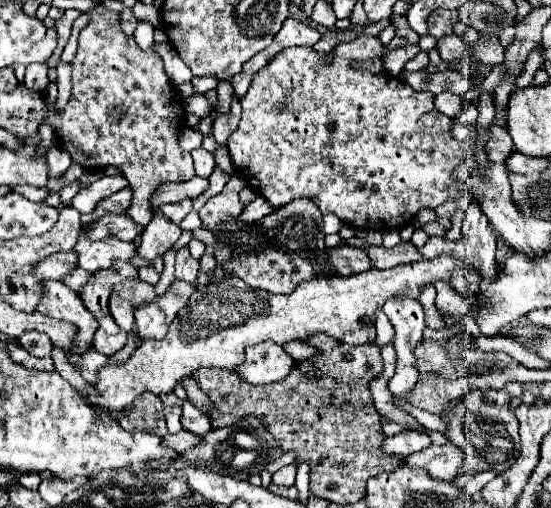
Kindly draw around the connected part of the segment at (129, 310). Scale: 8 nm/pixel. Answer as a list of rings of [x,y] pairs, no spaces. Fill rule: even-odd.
[[[136,280],[122,282],[120,286],[114,286],[114,292],[110,296],[110,312],[116,320],[116,324],[130,332],[134,328],[134,310],[146,302],[154,300],[154,286]]]

